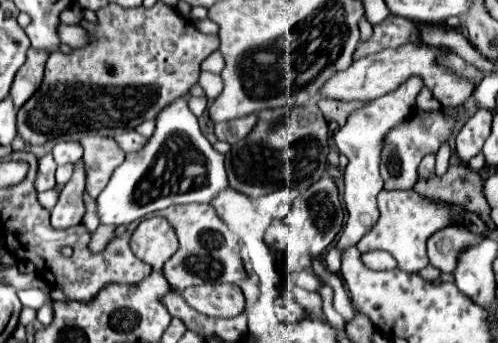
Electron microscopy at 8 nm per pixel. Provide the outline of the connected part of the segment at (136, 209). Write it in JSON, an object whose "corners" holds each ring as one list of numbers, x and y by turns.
{"corners":[[180,97,172,101,172,105,166,105,164,111,156,117,156,129,152,137,146,141,146,145,126,155,124,163,116,167,116,171,110,177,110,183,106,189,98,195,98,217,104,225,122,225,124,221,136,221,140,217,146,217,152,211,166,209,170,205,178,203,210,203,216,193,220,193,224,187,228,187,226,171,224,171,224,155,216,153,208,139,202,135,198,127,196,115,188,107,188,97]]}

